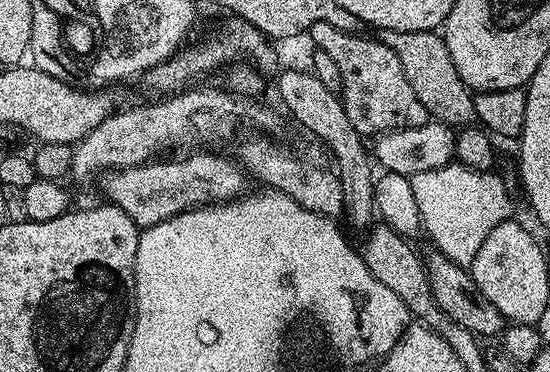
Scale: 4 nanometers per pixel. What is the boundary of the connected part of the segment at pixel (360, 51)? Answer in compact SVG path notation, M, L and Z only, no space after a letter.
M314 22L310 33L316 48L330 54L341 70L340 92L346 118L354 122L354 130L358 130L361 136L372 138L381 132L428 123L430 117L426 106L418 102L414 86L406 82L402 62L398 62L398 54L394 54L390 46L386 46L375 35L364 37L364 34L343 32L338 30L338 26L330 26L330 22Z

